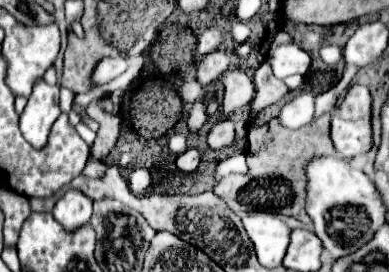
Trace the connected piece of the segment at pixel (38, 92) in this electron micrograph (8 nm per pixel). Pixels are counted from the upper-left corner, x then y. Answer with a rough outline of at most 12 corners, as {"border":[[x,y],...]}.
{"border":[[37,80],[21,114],[21,132],[47,144],[59,114],[59,86]]}

